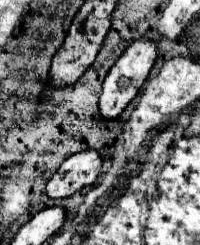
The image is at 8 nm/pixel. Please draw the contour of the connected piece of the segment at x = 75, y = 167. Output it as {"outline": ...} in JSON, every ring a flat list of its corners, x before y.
{"outline":[[84,149,80,153,74,153,58,167,54,177,48,181,46,193,54,199,62,199,62,197,74,195,76,191,88,185,94,185,94,181,102,171,102,165,104,165,104,159,94,149,92,151]]}

